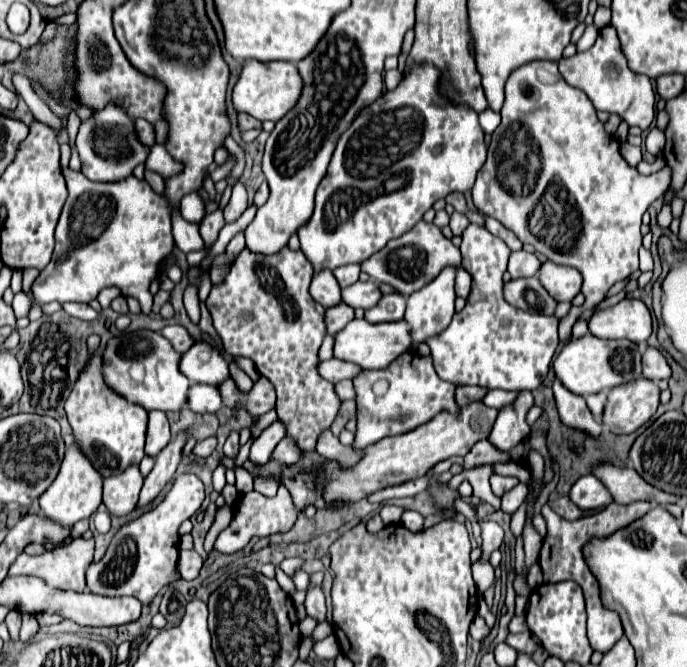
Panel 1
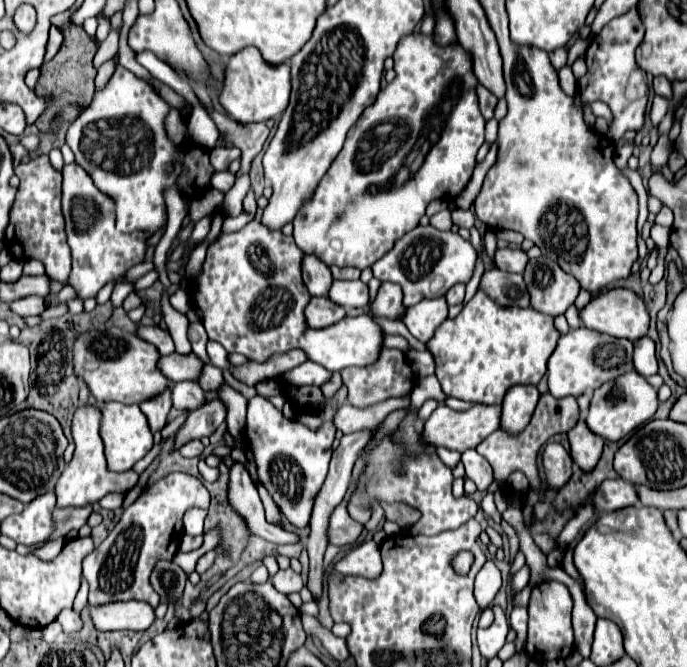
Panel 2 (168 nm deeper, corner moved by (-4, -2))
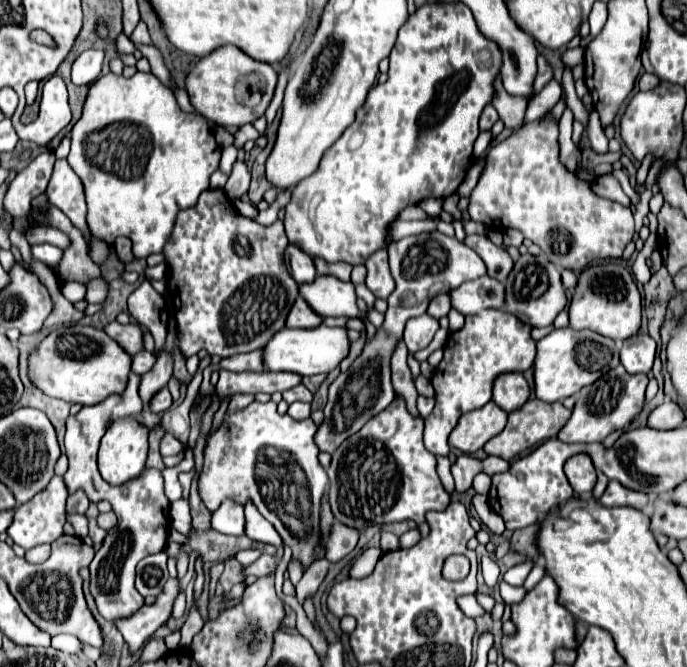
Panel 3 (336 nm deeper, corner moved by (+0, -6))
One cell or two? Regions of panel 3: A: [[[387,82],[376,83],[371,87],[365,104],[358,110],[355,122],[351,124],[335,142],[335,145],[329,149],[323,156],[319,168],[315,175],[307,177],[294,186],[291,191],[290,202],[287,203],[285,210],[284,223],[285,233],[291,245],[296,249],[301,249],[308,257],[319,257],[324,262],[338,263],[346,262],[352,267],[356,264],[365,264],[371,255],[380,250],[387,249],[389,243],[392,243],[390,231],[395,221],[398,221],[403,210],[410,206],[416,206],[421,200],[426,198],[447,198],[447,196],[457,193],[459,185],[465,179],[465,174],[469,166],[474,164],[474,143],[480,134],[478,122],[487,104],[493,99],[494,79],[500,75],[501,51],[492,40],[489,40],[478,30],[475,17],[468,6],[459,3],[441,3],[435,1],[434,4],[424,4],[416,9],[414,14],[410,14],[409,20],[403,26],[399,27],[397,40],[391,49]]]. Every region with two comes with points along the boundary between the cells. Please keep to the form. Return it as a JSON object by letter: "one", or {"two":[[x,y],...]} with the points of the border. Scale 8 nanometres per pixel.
{"A":"one"}

